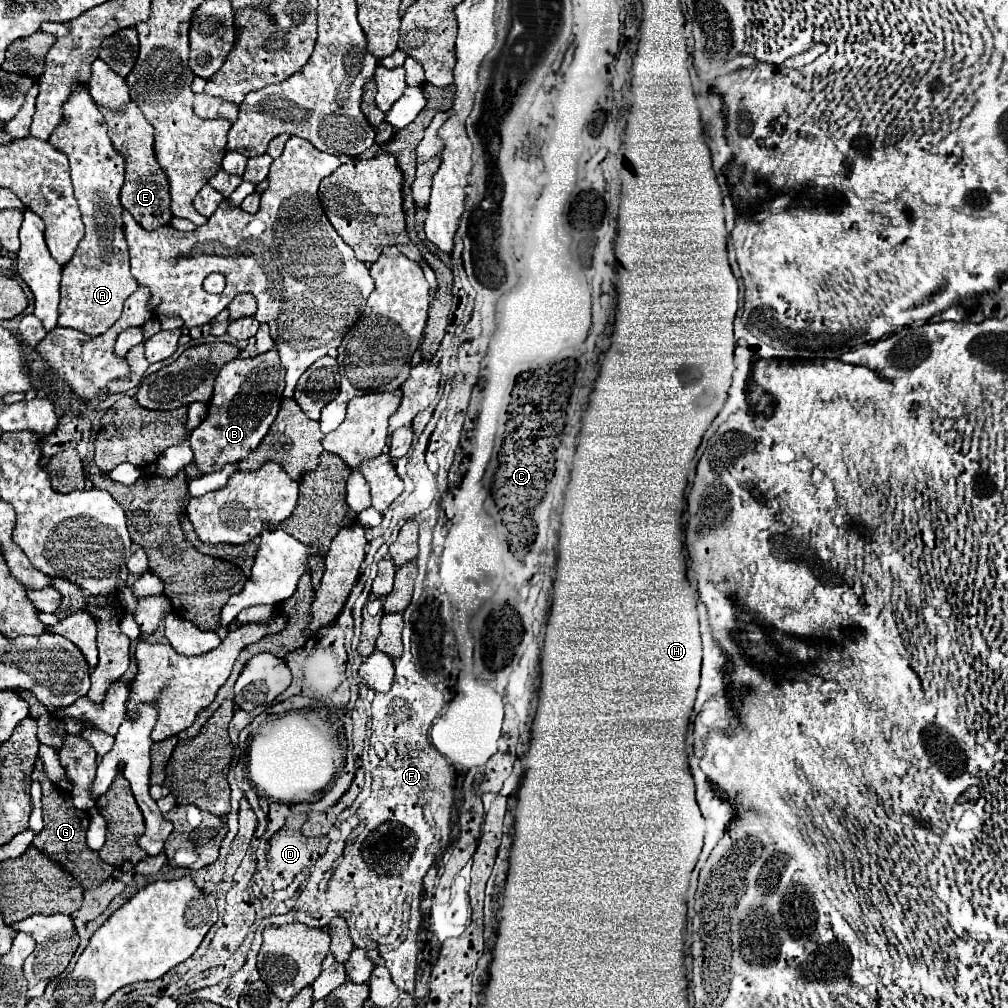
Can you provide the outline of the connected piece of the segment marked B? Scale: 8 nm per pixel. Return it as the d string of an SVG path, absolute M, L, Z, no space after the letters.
M276 350L258 354L254 358L236 358L224 364L216 376L206 418L190 434L190 446L198 470L202 474L210 474L222 470L226 464L248 458L268 434L268 428L272 426L282 402L282 390L284 368L280 366Z

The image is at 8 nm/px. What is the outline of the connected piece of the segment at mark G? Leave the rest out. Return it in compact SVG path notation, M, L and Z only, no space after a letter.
M36 760L36 766L34 766L34 772L32 772L32 780L40 782L42 784L42 808L44 808L44 828L40 834L36 834L34 838L34 846L44 852L50 860L58 862L64 870L68 870L80 884L84 890L94 890L98 888L100 884L104 884L112 874L114 874L114 868L108 866L100 856L98 852L90 850L86 846L86 830L88 830L88 814L86 812L80 812L72 806L72 796L68 792L62 792L58 790L42 772L42 762Z

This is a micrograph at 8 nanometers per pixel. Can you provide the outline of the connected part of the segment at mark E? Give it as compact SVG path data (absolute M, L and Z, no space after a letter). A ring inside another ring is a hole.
M128 104L124 112L102 112L108 124L108 136L120 152L126 156L126 178L124 186L120 190L120 202L122 208L126 208L136 222L142 224L146 230L156 230L160 226L166 226L172 218L170 212L170 196L168 196L168 180L164 172L160 170L156 158L154 158L154 128L144 120L144 114L136 104Z

